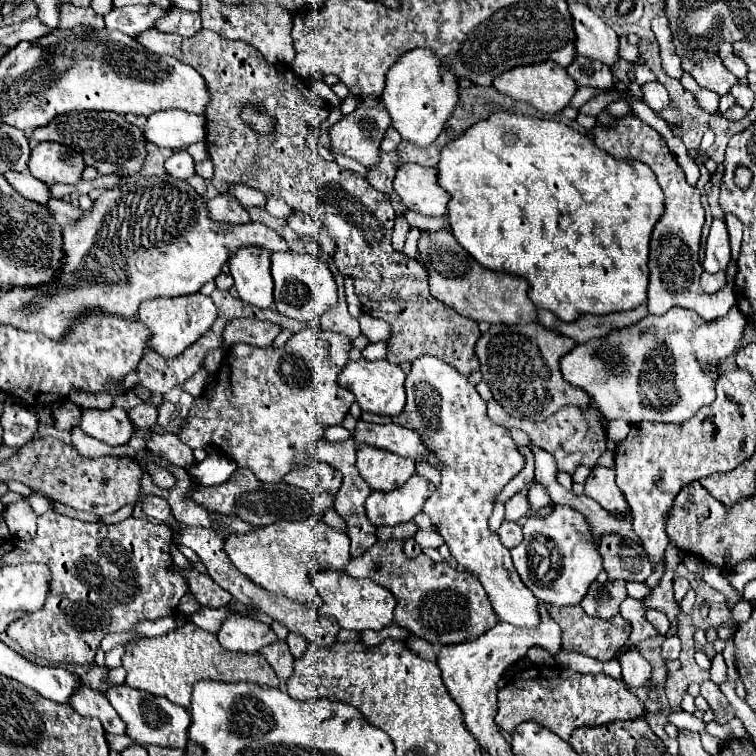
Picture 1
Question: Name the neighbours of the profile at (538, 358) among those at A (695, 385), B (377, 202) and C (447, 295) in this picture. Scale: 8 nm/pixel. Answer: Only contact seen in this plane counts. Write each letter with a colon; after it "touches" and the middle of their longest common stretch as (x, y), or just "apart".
A: touches (571, 383)
B: touches (476, 352)
C: touches (514, 324)

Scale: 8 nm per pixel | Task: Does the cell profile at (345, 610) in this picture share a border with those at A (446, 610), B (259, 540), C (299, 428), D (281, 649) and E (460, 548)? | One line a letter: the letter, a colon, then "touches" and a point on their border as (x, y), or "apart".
A: touches (380, 585)
B: touches (316, 588)
C: apart
D: apart
E: apart

